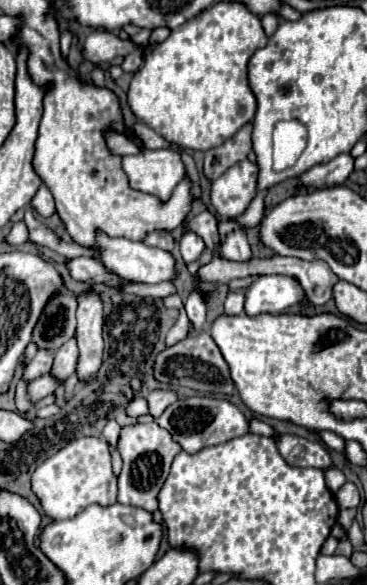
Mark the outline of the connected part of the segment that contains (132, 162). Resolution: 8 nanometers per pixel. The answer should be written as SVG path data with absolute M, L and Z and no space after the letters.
M141 149L137 155L123 157L123 169L133 189L169 199L177 183L185 177L185 165L179 153L169 149Z

